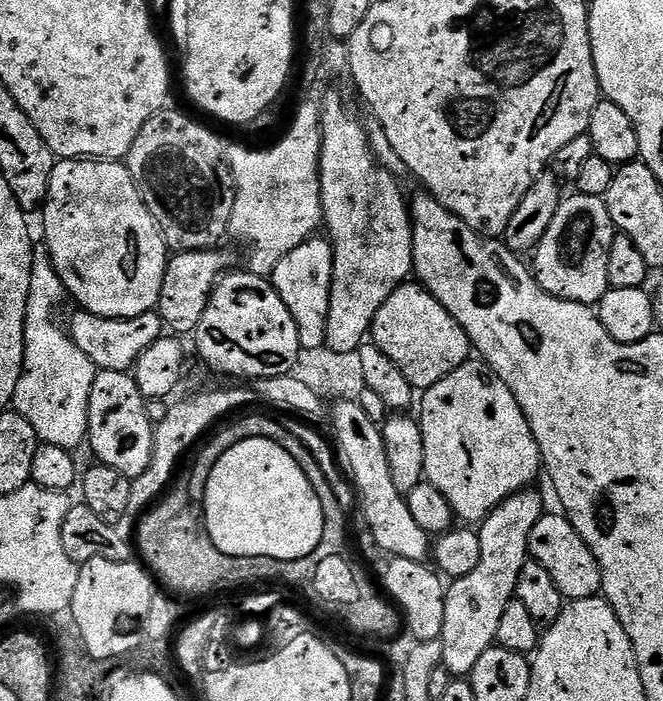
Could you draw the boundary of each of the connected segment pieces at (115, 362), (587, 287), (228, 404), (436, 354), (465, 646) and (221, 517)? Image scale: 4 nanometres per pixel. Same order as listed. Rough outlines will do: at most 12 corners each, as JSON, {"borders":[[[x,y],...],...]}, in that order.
{"borders":[[[76,310],[74,346],[101,372],[127,372],[160,336],[159,311],[102,318]],[[602,196],[561,199],[534,250],[551,296],[596,306],[618,233]],[[244,386],[177,399],[152,433],[146,474],[132,481],[126,521],[165,495],[188,444],[257,403]],[[419,282],[374,314],[370,340],[416,390],[474,352]],[[525,490],[479,525],[478,566],[445,591],[443,666],[471,677],[496,644],[543,498]],[[265,436],[218,459],[202,499],[214,546],[301,560],[324,511]]]}

